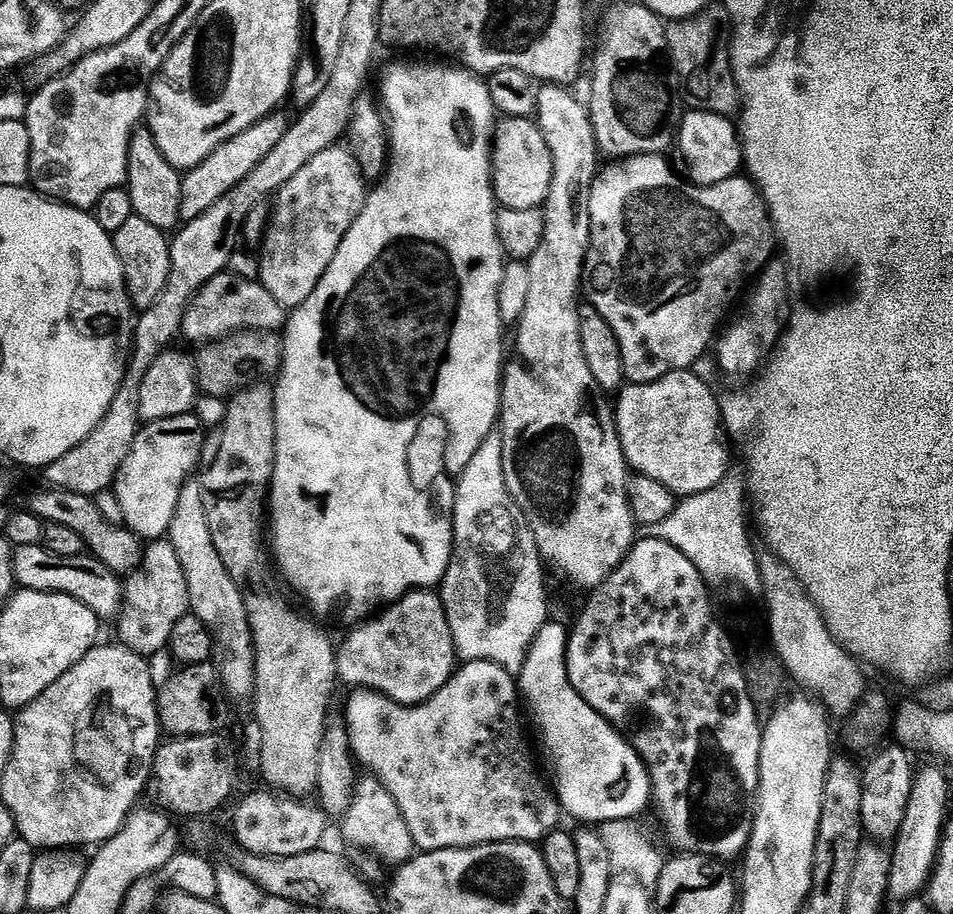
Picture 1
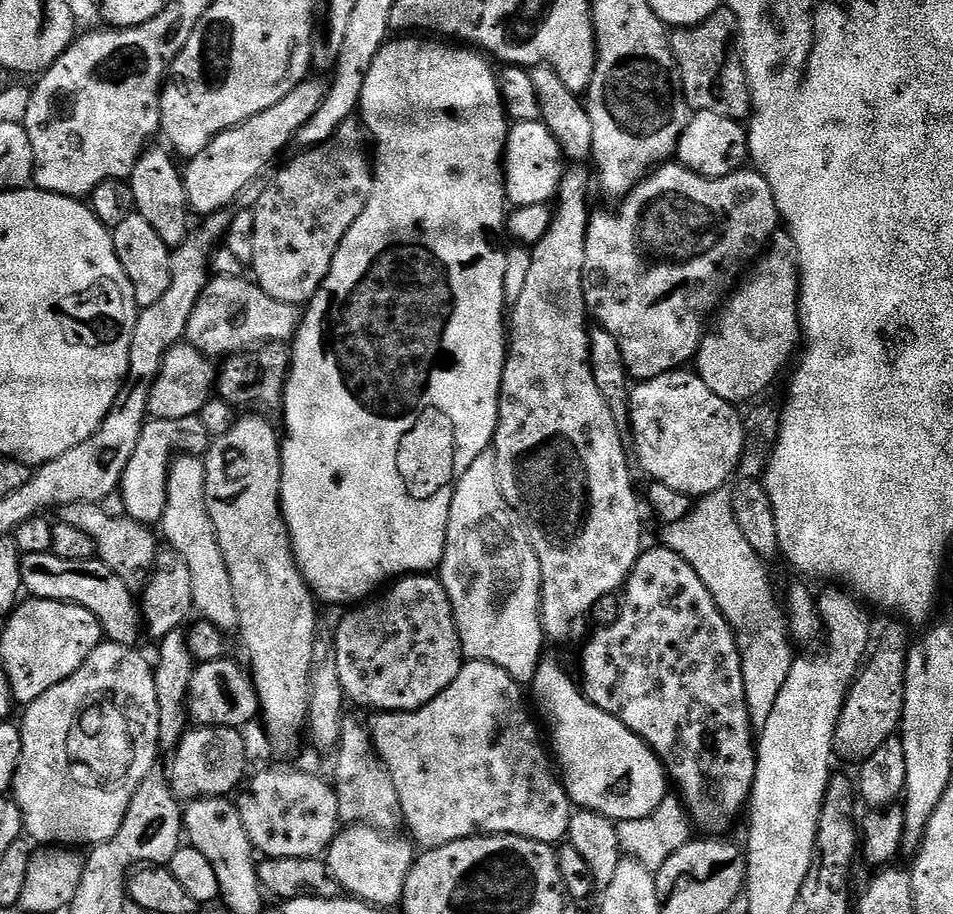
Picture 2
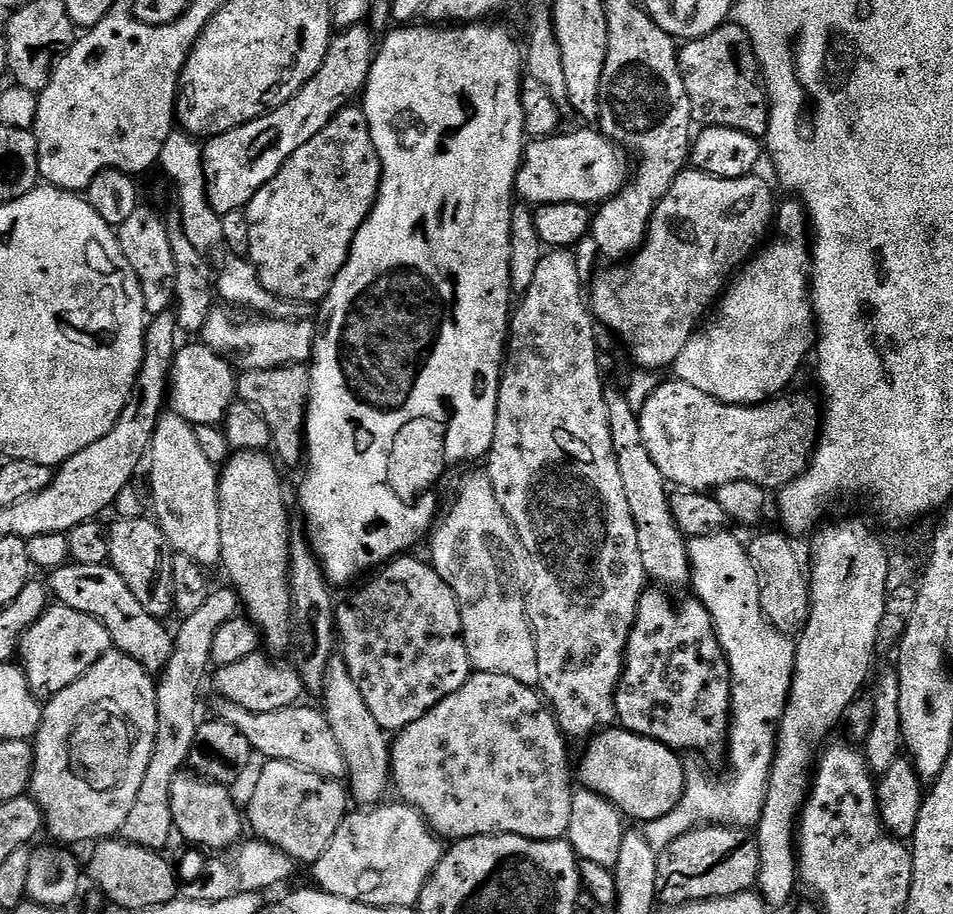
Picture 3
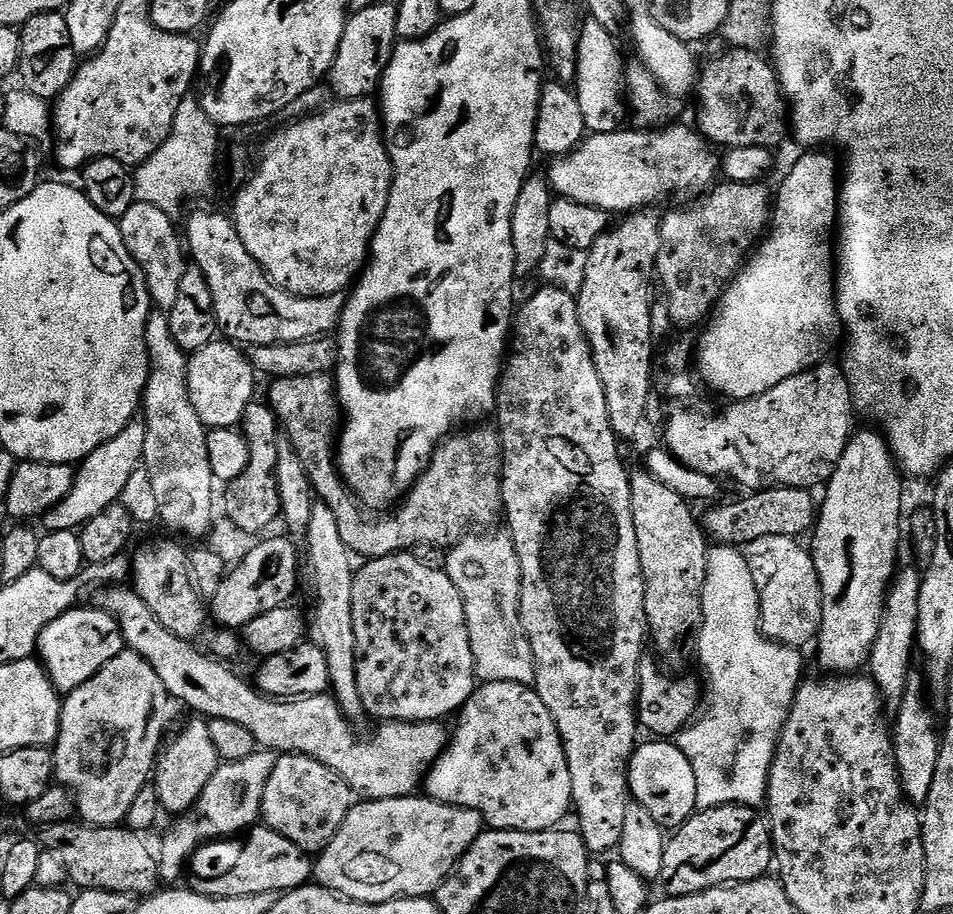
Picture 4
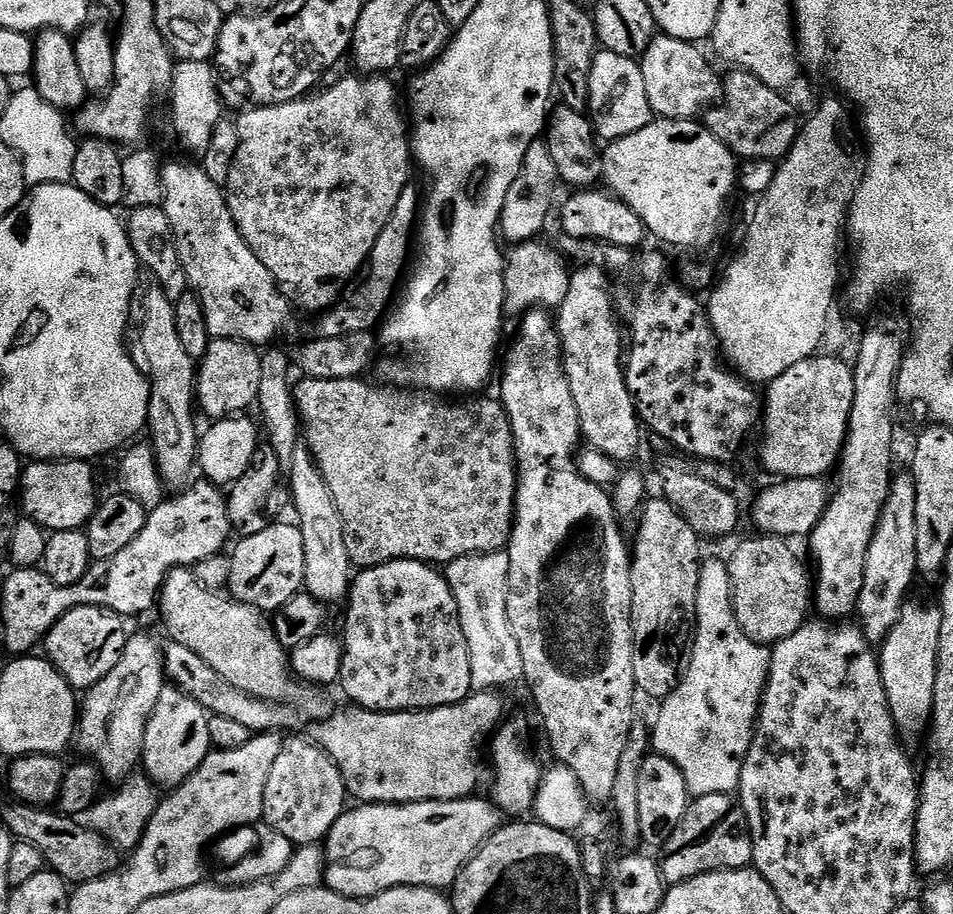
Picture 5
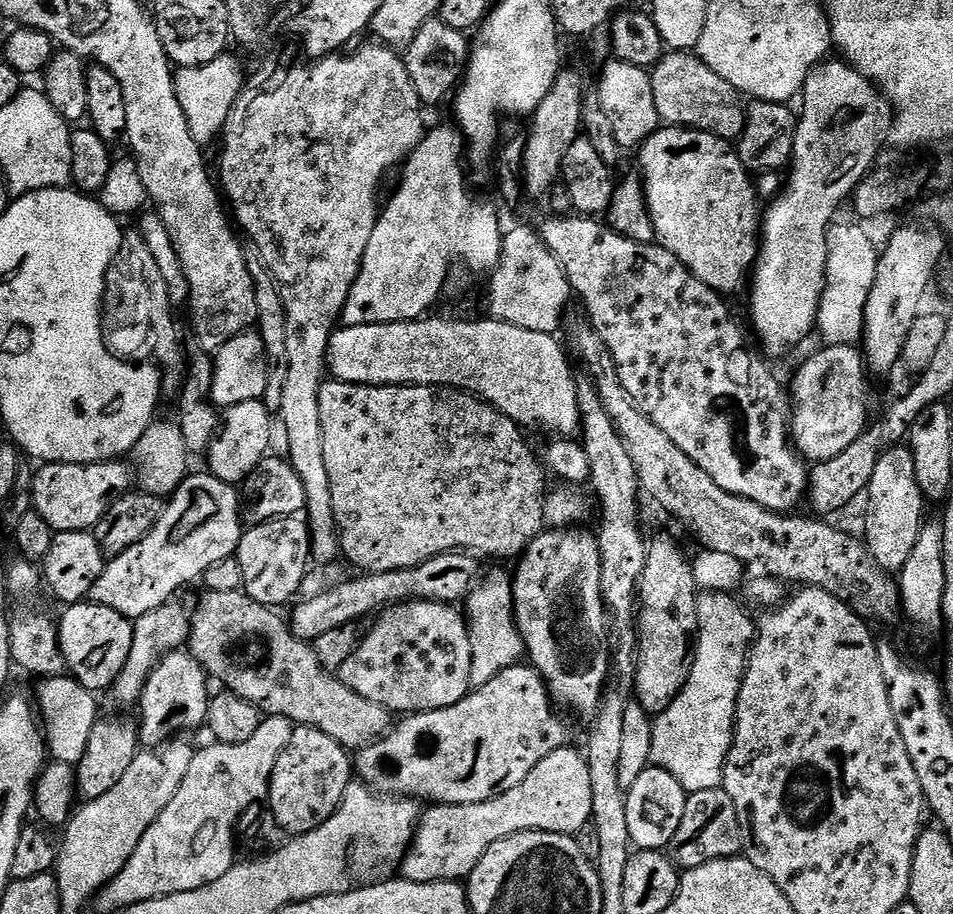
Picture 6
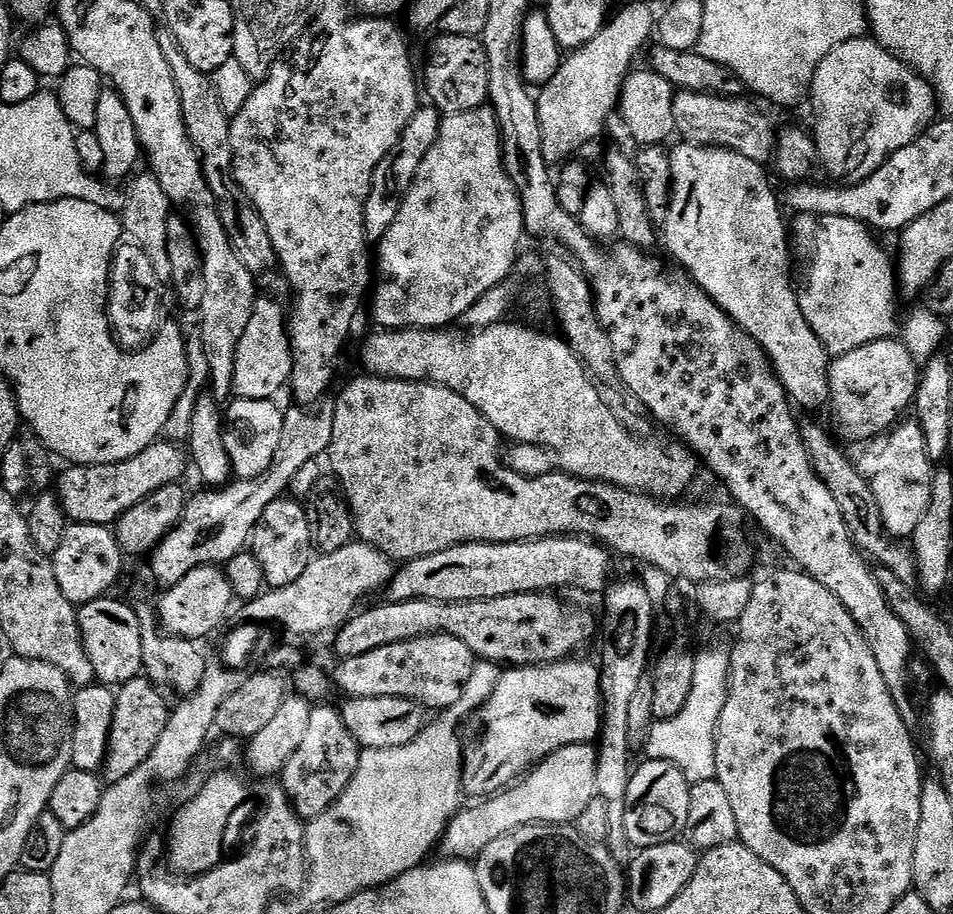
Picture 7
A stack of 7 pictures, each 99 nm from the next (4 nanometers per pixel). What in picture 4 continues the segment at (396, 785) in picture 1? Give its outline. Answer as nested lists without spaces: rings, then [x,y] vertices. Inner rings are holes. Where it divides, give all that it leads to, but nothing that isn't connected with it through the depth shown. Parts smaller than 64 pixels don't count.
[[[484,682],[477,687],[468,701],[461,705],[455,717],[456,729],[451,729],[450,739],[440,756],[427,769],[422,780],[422,788],[429,797],[439,803],[452,804],[454,807],[469,808],[477,811],[483,823],[489,829],[497,832],[550,832],[557,827],[556,824],[564,815],[569,815],[572,808],[572,783],[570,782],[570,768],[566,766],[566,756],[558,728],[554,726],[554,718],[550,718],[550,710],[538,695],[535,687],[527,683],[518,682]]]

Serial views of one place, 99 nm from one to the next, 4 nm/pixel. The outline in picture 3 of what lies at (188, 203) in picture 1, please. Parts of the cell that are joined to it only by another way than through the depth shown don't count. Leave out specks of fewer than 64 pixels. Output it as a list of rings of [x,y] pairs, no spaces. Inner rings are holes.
[[[364,24],[337,31],[328,45],[328,53],[314,78],[282,106],[273,108],[257,120],[246,122],[229,132],[211,137],[203,145],[205,190],[210,206],[219,214],[247,209],[248,204],[282,170],[284,163],[314,134],[326,126],[345,106],[363,93],[376,53],[371,29]]]

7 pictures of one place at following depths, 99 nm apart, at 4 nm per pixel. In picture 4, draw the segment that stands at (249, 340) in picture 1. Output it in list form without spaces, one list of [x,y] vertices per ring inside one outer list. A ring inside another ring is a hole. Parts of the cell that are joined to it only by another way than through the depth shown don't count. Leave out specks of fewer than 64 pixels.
[[[325,374],[323,376],[282,376],[271,381],[272,384],[268,388],[268,398],[266,398],[267,403],[270,405],[273,412],[275,412],[279,427],[282,429],[283,435],[288,437],[288,441],[292,444],[292,449],[298,454],[298,462],[302,462],[302,466],[306,470],[309,482],[312,483],[312,491],[317,497],[320,496],[322,499],[323,507],[329,508],[334,514],[334,518],[338,518],[338,534],[342,534],[342,542],[346,545],[349,553],[353,557],[363,558],[364,560],[373,560],[374,558],[382,558],[383,556],[389,556],[395,552],[407,552],[409,550],[416,550],[419,544],[429,544],[432,548],[441,548],[441,550],[447,550],[456,544],[463,536],[469,535],[470,530],[475,524],[488,524],[484,526],[492,526],[492,524],[502,512],[502,505],[500,502],[500,474],[502,471],[502,465],[504,462],[504,451],[500,445],[500,434],[495,427],[489,426],[489,428],[480,428],[484,426],[472,426],[467,430],[457,431],[455,434],[449,435],[447,439],[443,441],[437,447],[436,451],[432,453],[432,459],[428,462],[428,467],[420,473],[420,479],[412,485],[410,491],[407,493],[404,505],[397,510],[393,516],[384,516],[388,514],[376,514],[373,520],[364,520],[364,515],[366,515],[365,509],[361,507],[355,496],[352,495],[352,489],[348,487],[344,482],[343,476],[340,475],[340,469],[338,467],[337,457],[334,455],[334,445],[338,440],[338,421],[342,416],[342,409],[336,399],[336,385],[334,383],[333,377],[331,375]]]

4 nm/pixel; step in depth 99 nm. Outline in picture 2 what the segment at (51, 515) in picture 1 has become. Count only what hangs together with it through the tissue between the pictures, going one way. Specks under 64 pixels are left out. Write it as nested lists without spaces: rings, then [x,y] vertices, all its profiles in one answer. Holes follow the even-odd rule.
[[[74,502],[64,508],[59,509],[58,520],[61,524],[75,526],[90,537],[90,542],[94,542],[96,555],[122,582],[126,582],[133,590],[140,590],[147,585],[152,578],[152,573],[157,567],[156,560],[156,536],[151,527],[140,524],[129,515],[111,517],[106,514],[100,504],[86,504],[84,502]]]

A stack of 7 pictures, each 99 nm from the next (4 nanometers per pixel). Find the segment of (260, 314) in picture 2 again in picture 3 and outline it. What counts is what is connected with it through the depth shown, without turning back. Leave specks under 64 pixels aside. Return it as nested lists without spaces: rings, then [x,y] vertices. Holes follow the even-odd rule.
[[[216,306],[206,320],[202,343],[240,370],[270,370],[285,368],[287,364],[307,365],[316,345],[318,328],[313,321],[311,324],[300,319],[278,320],[248,315],[232,306]]]

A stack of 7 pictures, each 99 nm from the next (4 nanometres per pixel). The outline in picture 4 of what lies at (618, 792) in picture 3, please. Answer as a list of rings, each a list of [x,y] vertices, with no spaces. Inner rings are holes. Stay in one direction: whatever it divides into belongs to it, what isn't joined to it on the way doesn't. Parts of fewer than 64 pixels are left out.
[[[656,738],[653,744],[641,743],[628,759],[628,790],[633,801],[649,811],[661,825],[679,826],[692,815],[697,807],[694,772],[686,756],[675,746]]]

